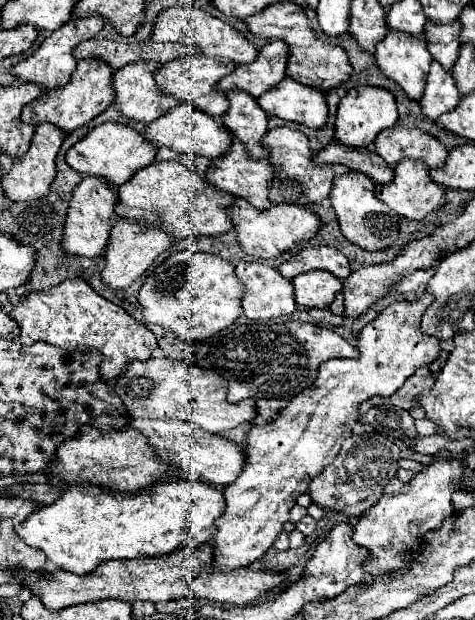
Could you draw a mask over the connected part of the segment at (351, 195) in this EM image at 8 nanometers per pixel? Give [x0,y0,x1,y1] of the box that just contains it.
[330,171,400,251]

